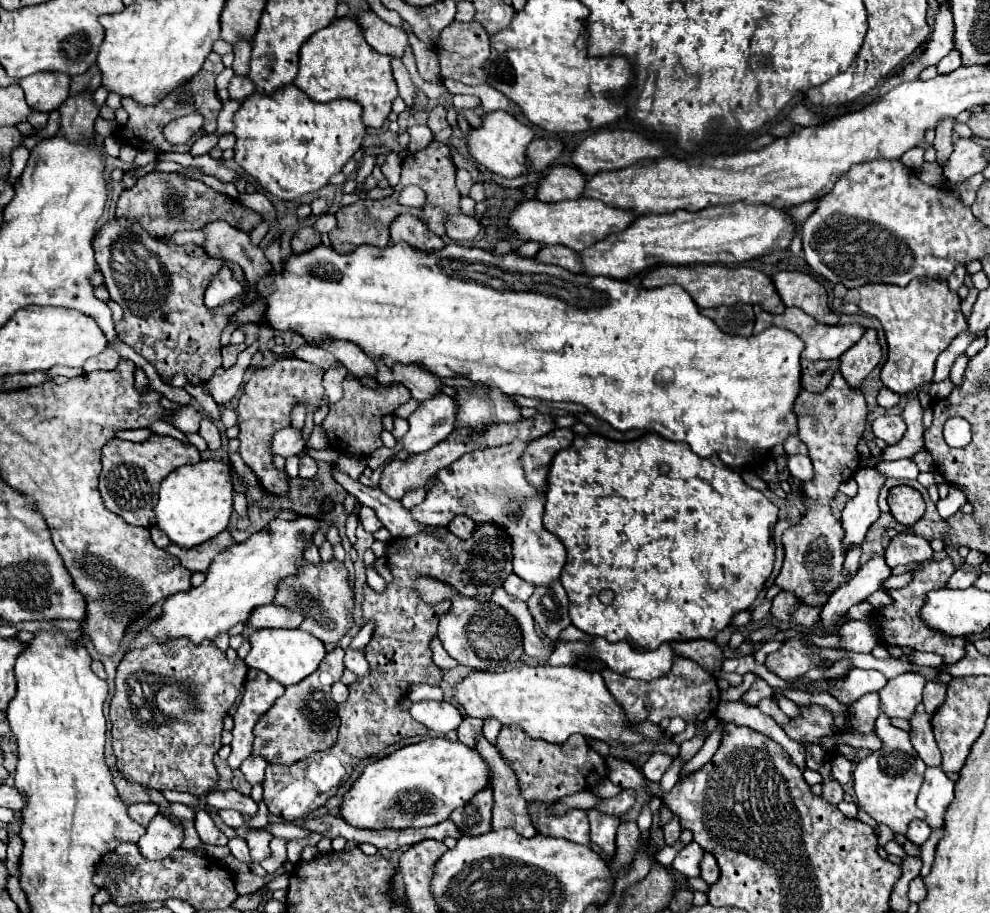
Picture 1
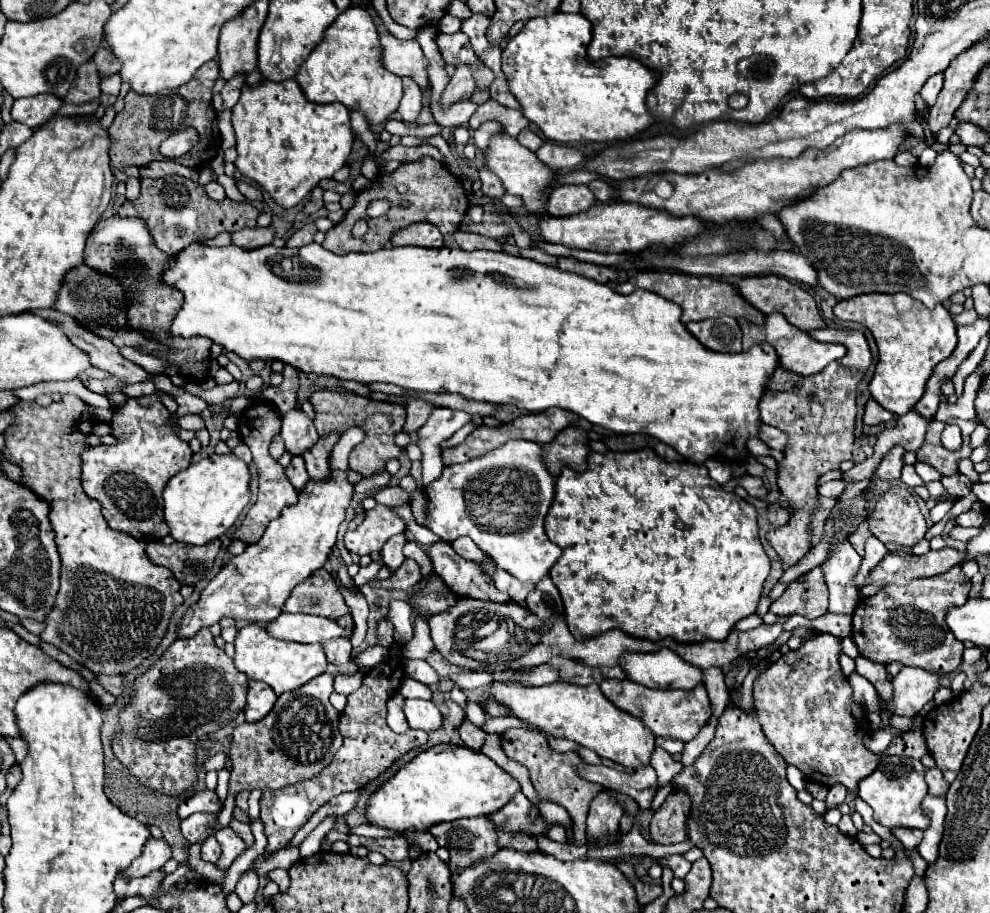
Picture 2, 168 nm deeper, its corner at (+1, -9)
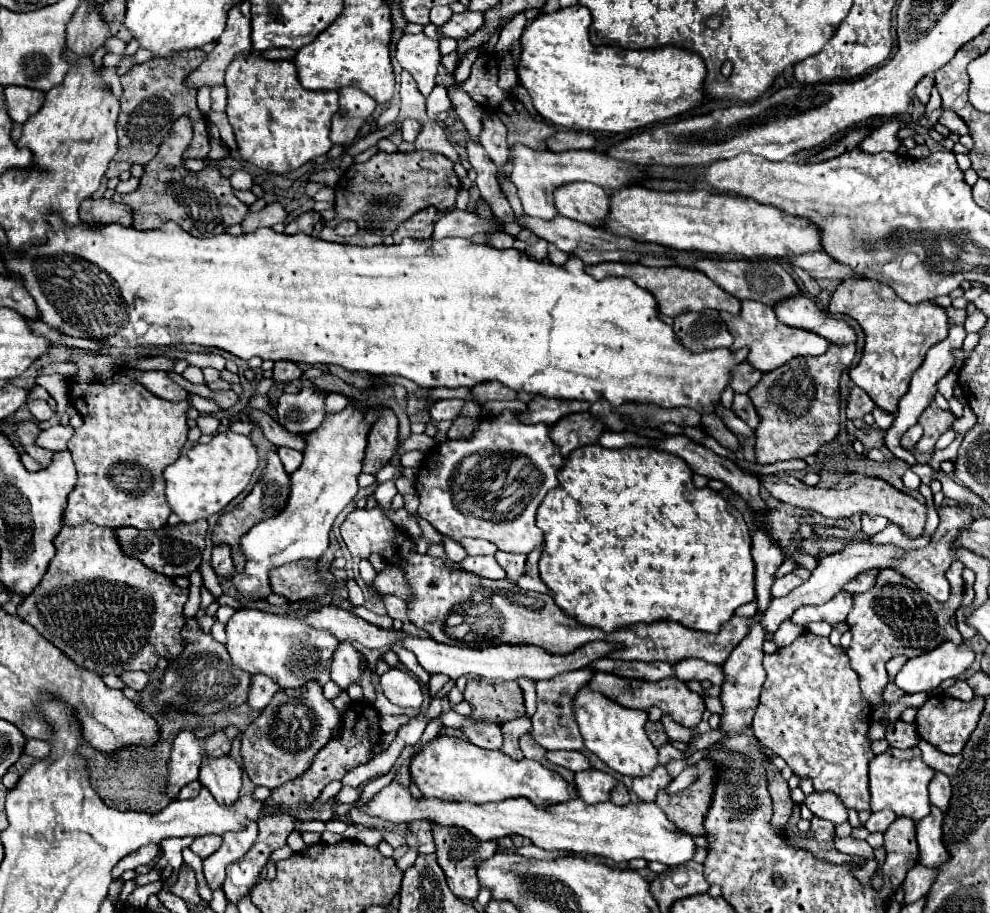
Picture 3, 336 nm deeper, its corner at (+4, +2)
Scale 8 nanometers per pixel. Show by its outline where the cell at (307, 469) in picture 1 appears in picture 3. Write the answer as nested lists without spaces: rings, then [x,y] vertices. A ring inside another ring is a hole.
[[[280,447],[278,455],[280,455],[280,461],[282,461],[282,465],[284,465],[284,469],[286,469],[288,475],[294,473],[298,469],[298,465],[302,463],[302,459],[304,459],[300,451],[294,451],[290,447]]]

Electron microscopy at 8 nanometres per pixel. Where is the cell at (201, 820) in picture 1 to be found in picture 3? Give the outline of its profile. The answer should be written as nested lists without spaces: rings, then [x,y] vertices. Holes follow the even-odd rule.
[[[204,835],[204,837],[198,837],[198,839],[190,845],[190,849],[192,849],[198,857],[206,859],[206,857],[210,857],[214,851],[218,851],[220,845],[222,845],[222,837]]]

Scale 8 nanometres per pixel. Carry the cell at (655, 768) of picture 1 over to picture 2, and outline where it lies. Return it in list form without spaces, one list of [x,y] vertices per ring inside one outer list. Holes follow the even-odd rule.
[[[579,764],[577,774],[593,784],[599,784],[607,790],[617,790],[623,794],[629,794],[641,810],[651,808],[653,796],[659,788],[657,784],[657,774],[651,766],[643,766],[631,774],[625,772],[617,772],[613,768],[607,768],[603,764],[599,766],[591,766],[591,764]]]

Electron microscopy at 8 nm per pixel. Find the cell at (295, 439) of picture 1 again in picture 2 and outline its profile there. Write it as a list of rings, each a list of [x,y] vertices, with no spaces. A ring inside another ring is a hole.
[[[295,408],[283,416],[281,436],[285,440],[287,452],[293,456],[299,456],[299,452],[305,452],[319,440],[313,420],[299,408]]]

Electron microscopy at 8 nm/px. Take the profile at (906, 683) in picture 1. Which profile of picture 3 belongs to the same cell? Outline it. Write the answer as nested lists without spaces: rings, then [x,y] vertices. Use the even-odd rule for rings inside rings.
[[[946,641],[944,645],[908,659],[900,673],[896,675],[894,683],[904,691],[904,693],[920,693],[920,691],[932,691],[938,687],[942,681],[958,677],[964,673],[974,661],[974,651],[966,645],[952,645]]]

